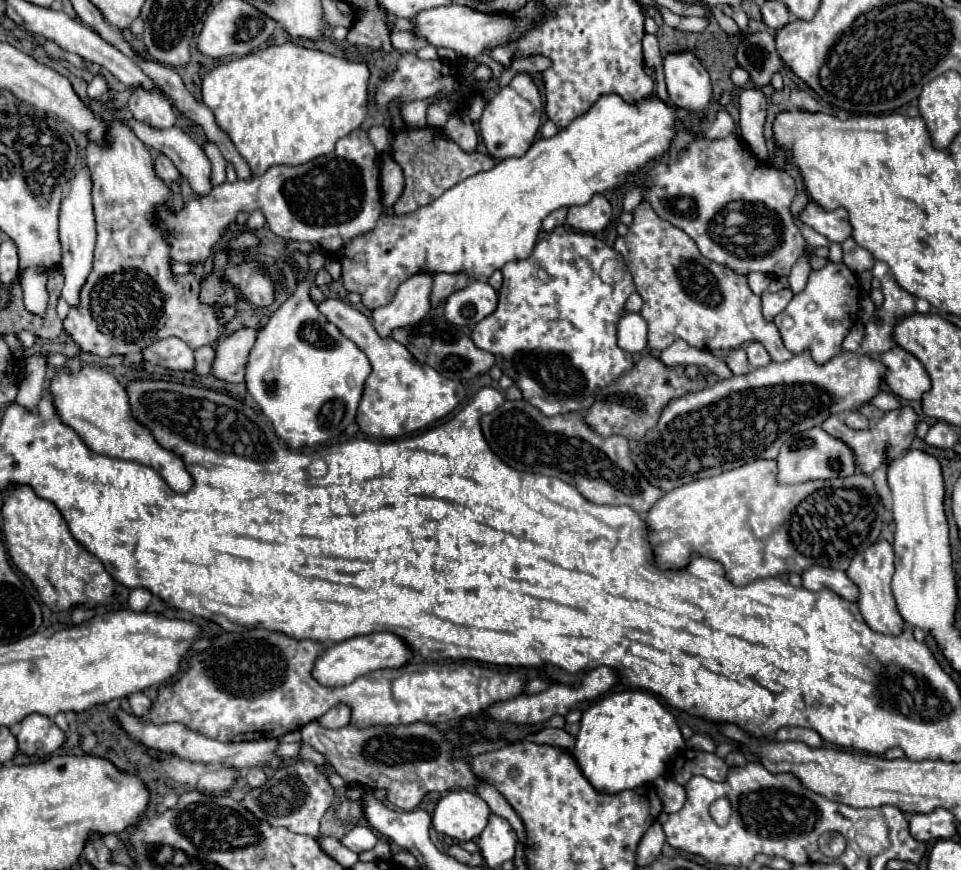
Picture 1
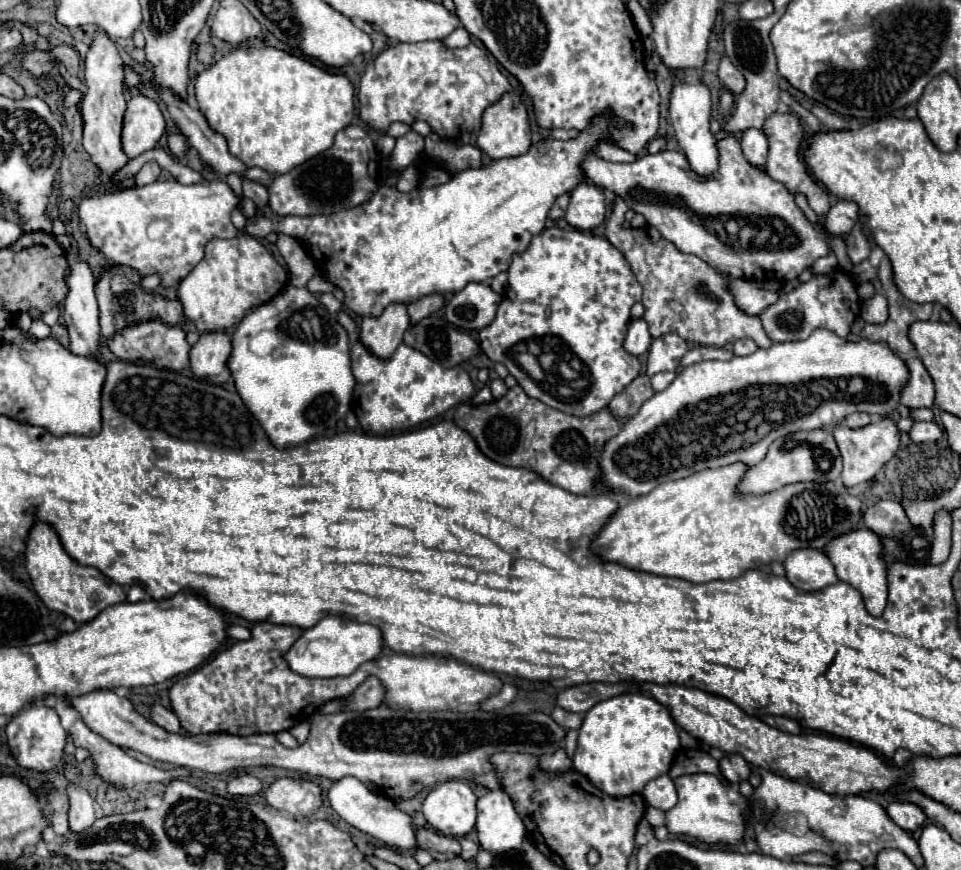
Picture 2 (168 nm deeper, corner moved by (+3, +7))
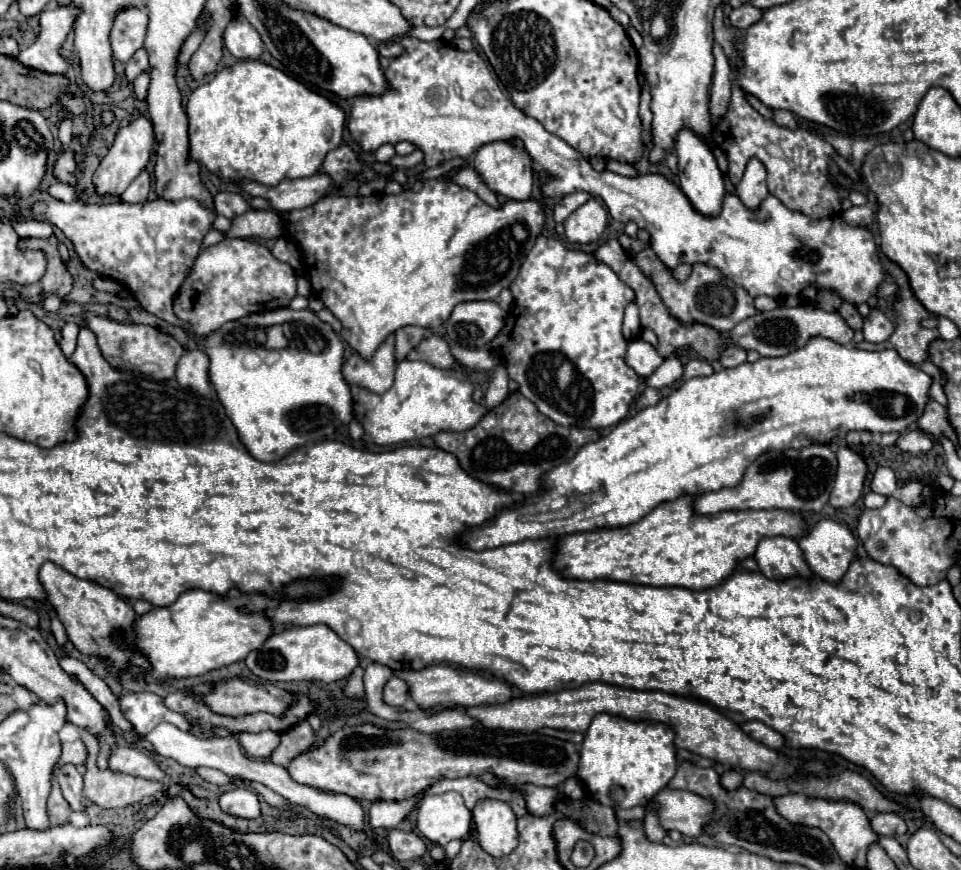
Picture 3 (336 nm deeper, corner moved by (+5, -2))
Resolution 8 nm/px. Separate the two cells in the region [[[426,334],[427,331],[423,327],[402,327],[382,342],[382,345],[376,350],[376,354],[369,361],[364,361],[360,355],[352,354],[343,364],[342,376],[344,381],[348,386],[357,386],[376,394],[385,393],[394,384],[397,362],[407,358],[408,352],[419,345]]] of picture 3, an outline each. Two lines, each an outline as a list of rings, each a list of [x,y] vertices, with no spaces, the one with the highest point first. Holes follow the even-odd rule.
[[[408,326],[395,331],[394,345],[396,362],[407,358],[408,352],[415,348],[425,338],[427,331],[423,327]]]
[[[394,334],[388,336],[369,361],[352,354],[344,361],[342,376],[348,386],[357,386],[376,394],[388,391],[394,384],[395,368]]]

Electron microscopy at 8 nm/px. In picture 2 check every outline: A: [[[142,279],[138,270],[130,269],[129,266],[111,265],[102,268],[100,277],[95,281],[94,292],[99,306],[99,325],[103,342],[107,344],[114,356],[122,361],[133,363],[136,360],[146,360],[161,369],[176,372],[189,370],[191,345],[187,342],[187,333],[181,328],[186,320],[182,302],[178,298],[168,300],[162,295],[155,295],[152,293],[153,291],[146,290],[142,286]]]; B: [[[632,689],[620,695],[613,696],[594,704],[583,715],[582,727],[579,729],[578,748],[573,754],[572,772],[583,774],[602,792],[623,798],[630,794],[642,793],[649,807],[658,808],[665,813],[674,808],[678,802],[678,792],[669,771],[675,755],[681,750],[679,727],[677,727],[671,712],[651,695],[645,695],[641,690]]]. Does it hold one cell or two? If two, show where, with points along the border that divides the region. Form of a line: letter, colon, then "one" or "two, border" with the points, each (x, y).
A: two, border (180, 327), (168, 325), (158, 319), (149, 319), (124, 327), (114, 335), (103, 340)
B: two, border (668, 774), (663, 773), (653, 777), (643, 786), (641, 792)

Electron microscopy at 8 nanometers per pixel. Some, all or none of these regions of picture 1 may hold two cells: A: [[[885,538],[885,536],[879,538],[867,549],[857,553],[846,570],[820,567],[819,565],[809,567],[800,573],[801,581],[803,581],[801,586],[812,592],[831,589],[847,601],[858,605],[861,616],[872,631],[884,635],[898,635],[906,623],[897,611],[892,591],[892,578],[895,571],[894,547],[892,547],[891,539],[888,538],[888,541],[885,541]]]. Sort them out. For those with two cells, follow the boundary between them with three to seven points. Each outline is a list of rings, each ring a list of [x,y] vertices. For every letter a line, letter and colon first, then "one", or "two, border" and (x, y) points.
A: two, border (845, 570), (845, 575), (857, 587), (856, 602)

